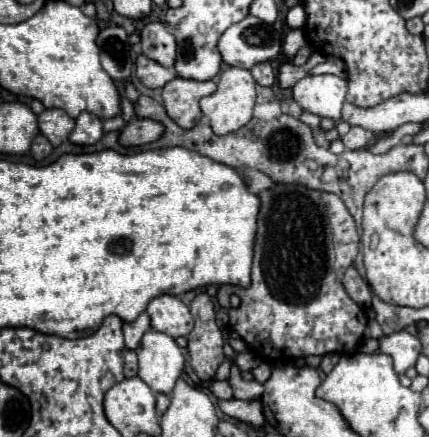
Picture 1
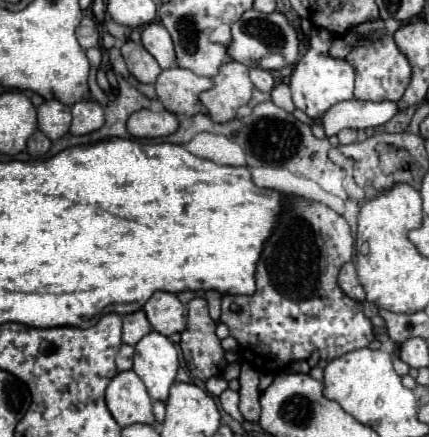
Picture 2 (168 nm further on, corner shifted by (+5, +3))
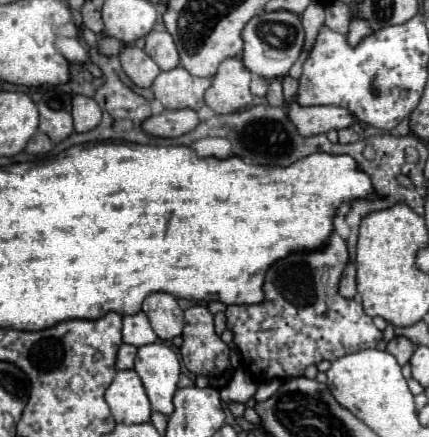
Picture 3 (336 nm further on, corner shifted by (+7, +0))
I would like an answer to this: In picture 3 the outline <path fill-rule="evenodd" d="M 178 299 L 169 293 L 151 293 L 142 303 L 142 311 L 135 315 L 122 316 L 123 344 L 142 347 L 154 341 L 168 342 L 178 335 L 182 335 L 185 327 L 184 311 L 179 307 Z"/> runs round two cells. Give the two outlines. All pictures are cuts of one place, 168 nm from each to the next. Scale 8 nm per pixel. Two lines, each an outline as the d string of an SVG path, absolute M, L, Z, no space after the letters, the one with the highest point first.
M164 292L151 293L142 303L143 313L147 315L151 329L157 335L158 340L162 342L170 343L174 337L182 335L185 327L184 311L181 310L181 307L177 303L178 299L176 297Z
M143 310L135 315L122 316L122 341L136 348L158 341Z

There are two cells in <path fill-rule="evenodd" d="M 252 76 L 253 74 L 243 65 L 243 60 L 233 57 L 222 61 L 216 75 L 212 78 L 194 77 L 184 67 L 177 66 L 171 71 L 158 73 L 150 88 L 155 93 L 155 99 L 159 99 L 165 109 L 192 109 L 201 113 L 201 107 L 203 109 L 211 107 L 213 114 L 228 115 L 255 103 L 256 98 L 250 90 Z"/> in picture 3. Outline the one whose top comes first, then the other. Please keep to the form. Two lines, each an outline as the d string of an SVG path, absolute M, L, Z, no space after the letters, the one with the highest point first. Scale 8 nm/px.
M239 57L222 61L204 96L207 109L211 107L213 114L228 115L252 106L256 101L250 90L252 76Z
M177 66L158 73L150 88L165 109L192 109L201 113L201 107L206 107L204 96L210 85L212 78L194 77L184 67Z

